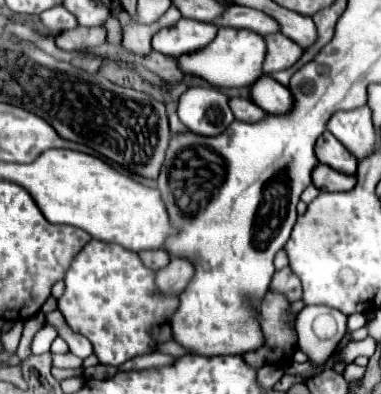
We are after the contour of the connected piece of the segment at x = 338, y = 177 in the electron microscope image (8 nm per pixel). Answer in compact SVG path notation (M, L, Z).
M317 164L313 168L313 174L311 174L311 180L313 180L313 186L319 188L321 192L347 192L355 186L355 176L349 176L349 174L341 174L325 164Z

